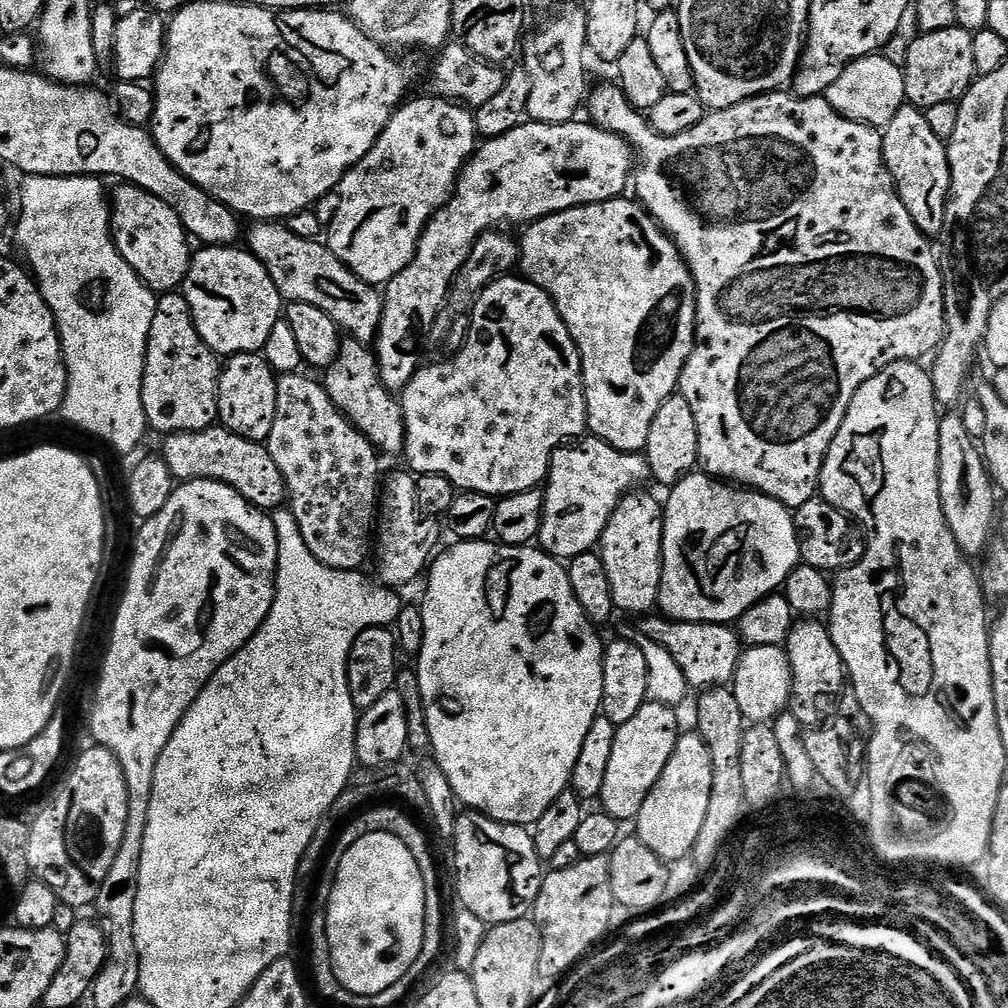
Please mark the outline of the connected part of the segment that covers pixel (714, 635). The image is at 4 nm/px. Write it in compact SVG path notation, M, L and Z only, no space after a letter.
M648 614L638 624L638 630L650 642L658 642L662 650L670 650L674 662L678 662L682 674L686 674L689 689L703 690L731 685L740 661L742 641L739 631L727 624L703 624L669 620L663 614Z

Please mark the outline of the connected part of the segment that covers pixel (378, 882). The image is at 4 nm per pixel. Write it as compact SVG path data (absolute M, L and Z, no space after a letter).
M375 832L347 848L336 867L326 915L332 967L346 990L377 996L406 976L422 954L426 926L426 886L406 842Z

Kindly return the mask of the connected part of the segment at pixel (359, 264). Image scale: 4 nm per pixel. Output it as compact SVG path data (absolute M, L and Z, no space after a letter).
M433 94L425 95L401 104L390 118L386 130L382 130L370 154L366 154L366 158L362 158L347 174L341 176L338 214L334 214L334 222L326 228L328 249L349 270L358 274L358 278L373 286L389 284L399 272L406 270L414 258L424 227L433 214L443 204L447 204L448 197L456 187L457 176L478 147L476 118L465 105L440 99Z

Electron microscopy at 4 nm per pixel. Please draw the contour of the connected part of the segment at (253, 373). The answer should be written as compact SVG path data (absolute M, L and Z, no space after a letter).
M240 352L237 356L227 357L220 369L220 381L216 387L218 398L218 420L225 428L256 444L264 444L274 426L274 410L278 410L277 373L264 360L263 355L255 352Z

